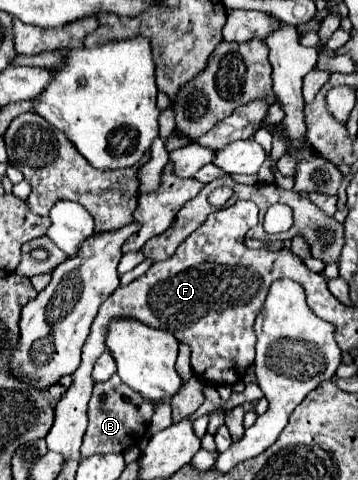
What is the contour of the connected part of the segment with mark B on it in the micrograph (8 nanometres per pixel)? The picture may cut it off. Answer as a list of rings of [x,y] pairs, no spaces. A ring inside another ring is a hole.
[[[112,376],[108,382],[96,384],[92,398],[88,402],[88,430],[82,442],[82,458],[92,454],[126,452],[128,448],[136,446],[148,430],[152,414],[154,404],[132,392],[118,376]]]

